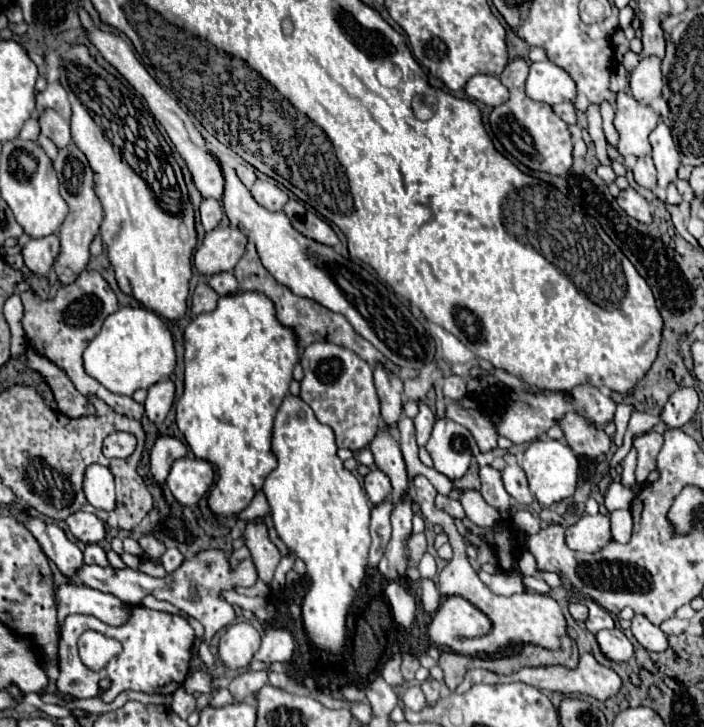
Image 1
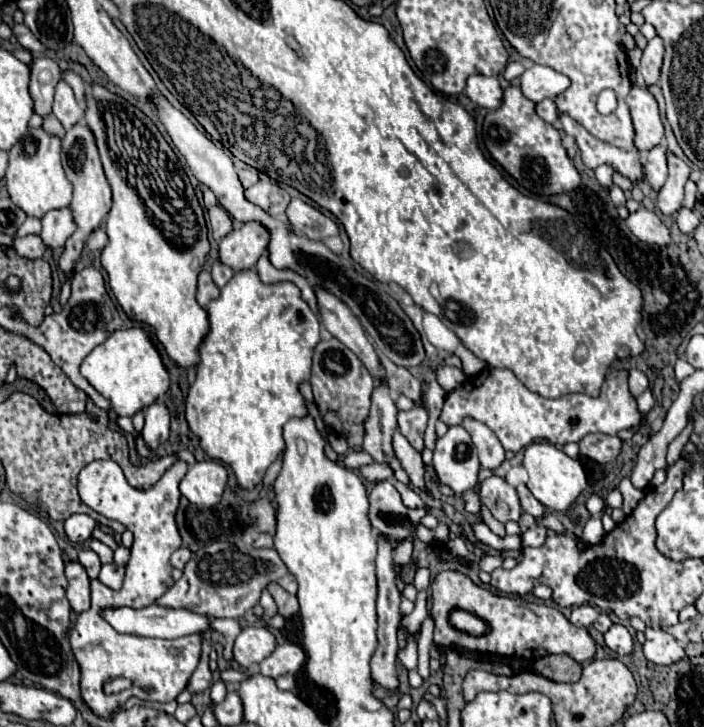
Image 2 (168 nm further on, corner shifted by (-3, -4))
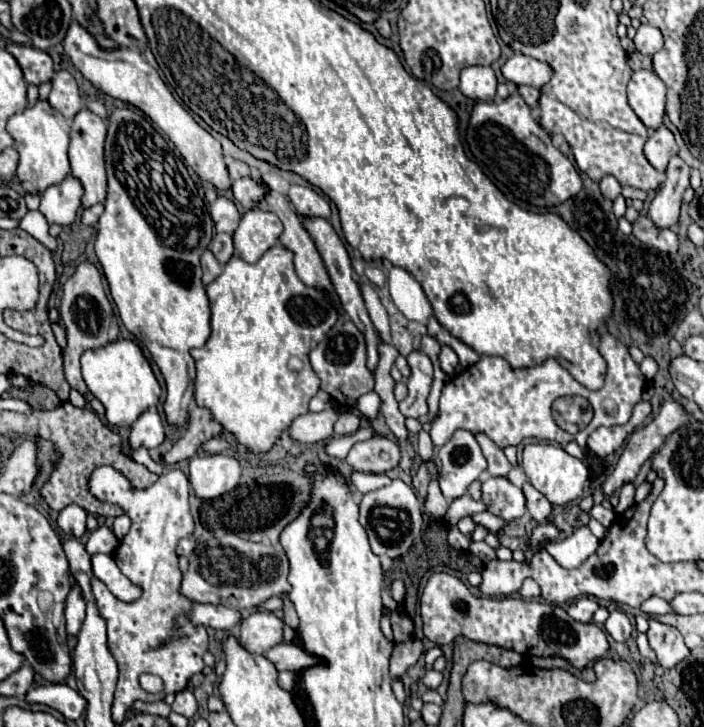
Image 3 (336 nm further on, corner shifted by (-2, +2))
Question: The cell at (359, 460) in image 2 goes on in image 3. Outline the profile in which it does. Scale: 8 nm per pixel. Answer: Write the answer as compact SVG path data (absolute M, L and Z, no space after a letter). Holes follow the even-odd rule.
M360 429L358 433L354 435L346 435L346 437L332 437L328 439L326 443L326 453L332 455L332 457L338 457L338 459L346 459L348 451L352 449L352 445L360 439L368 439L370 437L370 431L368 429Z

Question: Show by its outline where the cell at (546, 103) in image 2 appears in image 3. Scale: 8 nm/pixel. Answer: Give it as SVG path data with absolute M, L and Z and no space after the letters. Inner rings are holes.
M520 87L520 95L524 97L524 101L532 107L532 109L538 109L538 101L540 101L540 91L536 87Z

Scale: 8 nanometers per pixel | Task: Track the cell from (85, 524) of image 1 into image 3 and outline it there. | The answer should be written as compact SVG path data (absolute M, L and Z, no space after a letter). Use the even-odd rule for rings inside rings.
M68 505L58 515L58 527L74 537L82 537L86 533L86 511L78 505Z

